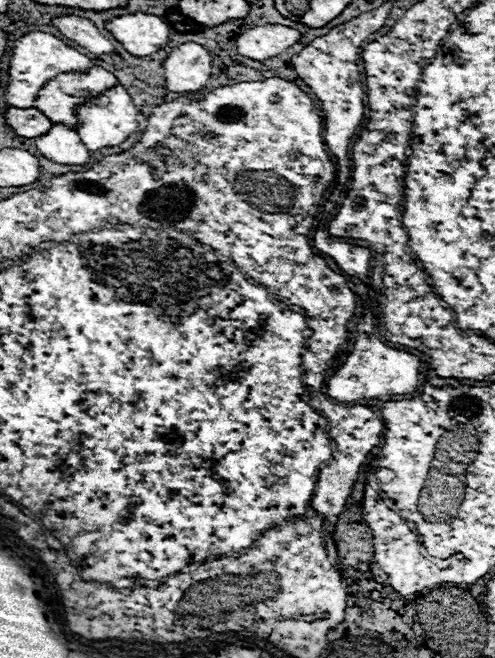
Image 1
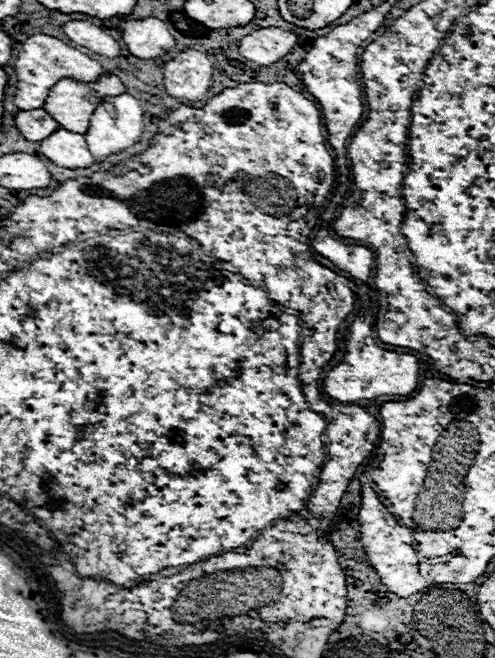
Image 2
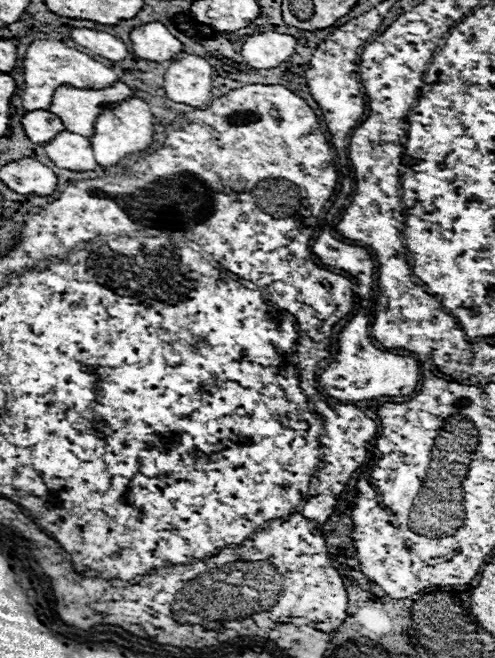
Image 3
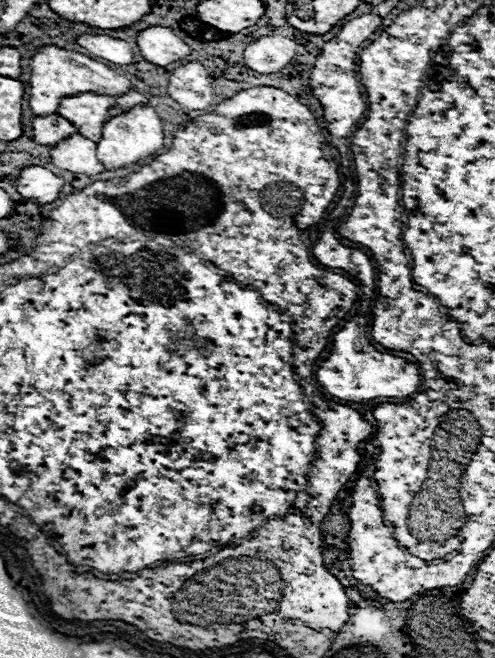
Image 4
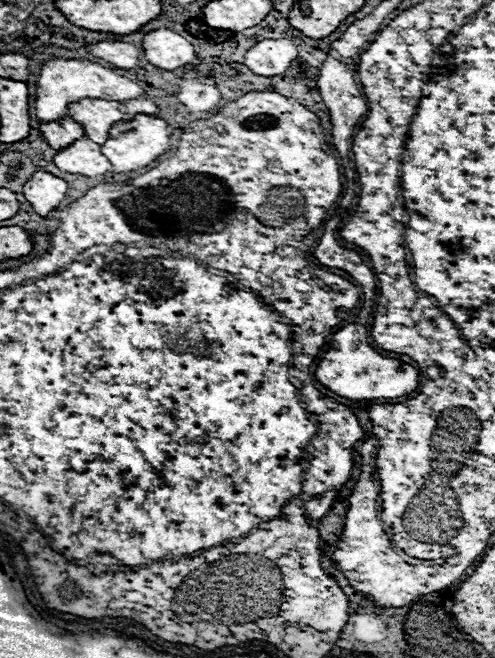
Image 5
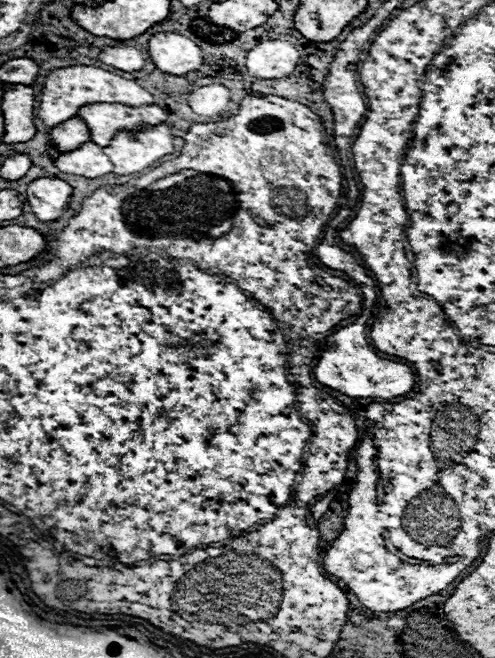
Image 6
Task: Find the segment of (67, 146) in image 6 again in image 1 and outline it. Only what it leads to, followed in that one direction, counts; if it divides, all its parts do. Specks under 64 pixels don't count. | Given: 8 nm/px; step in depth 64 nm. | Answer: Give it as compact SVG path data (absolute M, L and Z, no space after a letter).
M8 108L6 110L6 122L14 128L16 134L24 138L38 138L46 134L52 128L52 122L36 108L32 110L20 110L20 108Z

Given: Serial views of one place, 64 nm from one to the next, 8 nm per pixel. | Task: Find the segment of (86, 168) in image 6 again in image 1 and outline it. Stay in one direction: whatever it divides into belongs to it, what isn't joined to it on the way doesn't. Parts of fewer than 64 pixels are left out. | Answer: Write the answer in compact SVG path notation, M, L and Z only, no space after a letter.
M54 124L48 134L36 138L36 146L42 156L58 164L86 164L90 160L90 152L78 132L64 124Z

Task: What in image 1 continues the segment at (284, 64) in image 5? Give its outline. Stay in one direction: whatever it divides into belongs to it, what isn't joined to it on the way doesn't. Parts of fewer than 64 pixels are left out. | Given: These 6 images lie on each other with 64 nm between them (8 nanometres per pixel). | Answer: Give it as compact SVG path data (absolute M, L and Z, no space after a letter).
M266 24L266 26L244 30L238 36L236 46L238 46L238 54L262 62L282 54L286 48L296 44L298 38L300 32L294 28L280 26L280 24Z

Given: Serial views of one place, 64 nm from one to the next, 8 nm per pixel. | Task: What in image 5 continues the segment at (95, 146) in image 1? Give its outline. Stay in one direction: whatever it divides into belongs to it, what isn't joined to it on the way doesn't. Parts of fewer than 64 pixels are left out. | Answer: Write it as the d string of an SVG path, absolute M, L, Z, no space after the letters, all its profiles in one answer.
M136 116L132 122L118 122L116 126L112 126L108 142L100 146L102 154L108 158L108 162L112 162L112 172L132 172L144 168L170 148L172 146L168 124L162 118L148 118L148 116Z

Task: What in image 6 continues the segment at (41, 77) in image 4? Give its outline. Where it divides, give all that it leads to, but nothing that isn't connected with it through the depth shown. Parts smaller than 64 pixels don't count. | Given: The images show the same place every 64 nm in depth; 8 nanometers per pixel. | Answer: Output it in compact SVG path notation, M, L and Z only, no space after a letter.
M68 66L68 68L58 68L52 70L44 78L44 92L42 92L42 102L38 116L44 120L48 128L58 126L60 122L74 118L82 106L96 104L96 102L110 102L110 104L126 104L126 106L150 106L154 104L154 96L138 86L132 80L126 80L122 76L116 76L112 72L106 72L96 66Z

